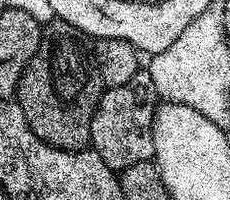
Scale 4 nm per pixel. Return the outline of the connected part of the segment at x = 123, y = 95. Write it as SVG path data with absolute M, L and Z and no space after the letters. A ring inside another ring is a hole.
M147 72L135 74L133 80L128 80L126 84L106 87L91 121L90 149L99 153L101 160L105 160L105 164L116 172L129 168L129 164L152 161L155 157L153 120L155 107L160 102L159 93Z

